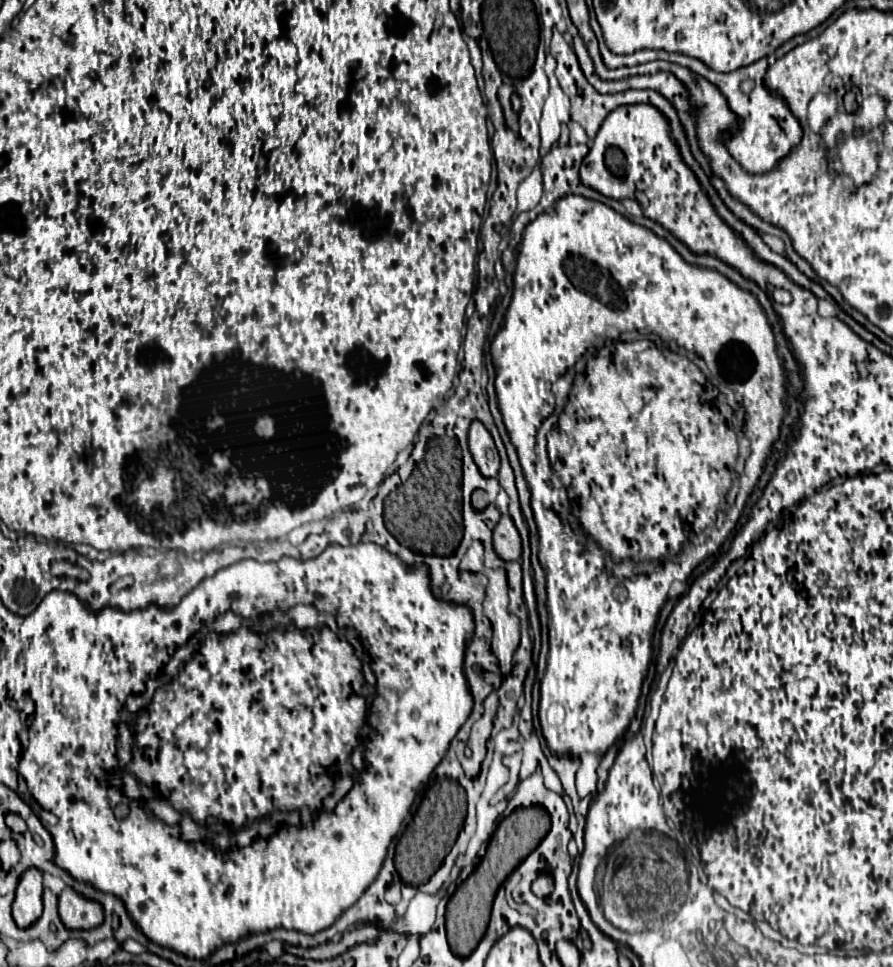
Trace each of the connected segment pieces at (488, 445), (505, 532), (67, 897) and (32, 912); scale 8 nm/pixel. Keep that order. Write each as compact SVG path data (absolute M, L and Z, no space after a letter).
M474 419L472 425L470 425L468 445L470 445L470 453L476 461L476 465L480 467L480 473L484 477L496 477L498 469L500 469L498 449L494 445L490 431L478 419Z
M502 515L498 525L494 527L494 549L502 559L508 559L508 561L518 561L522 555L520 533L514 527L514 521L510 515Z
M70 887L58 897L58 913L66 929L94 929L104 921L102 907L96 901L80 897Z
M28 869L16 889L12 917L20 929L28 929L42 913L42 873Z

